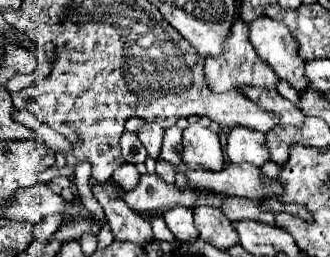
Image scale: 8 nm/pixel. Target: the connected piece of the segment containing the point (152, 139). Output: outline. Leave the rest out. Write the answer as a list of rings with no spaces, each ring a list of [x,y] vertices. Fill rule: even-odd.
[[[145,124],[137,132],[137,136],[143,142],[143,146],[147,148],[147,154],[157,160],[159,152],[161,152],[161,142],[163,142],[163,128],[159,124]]]

